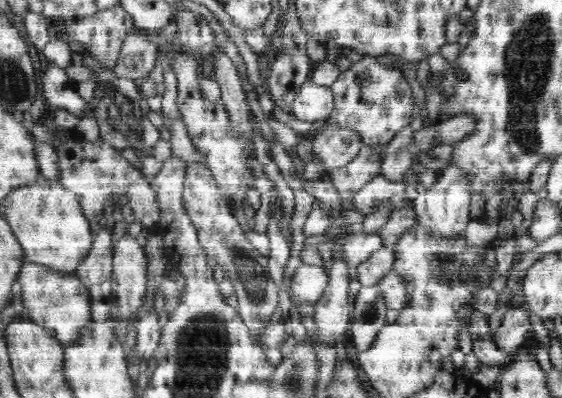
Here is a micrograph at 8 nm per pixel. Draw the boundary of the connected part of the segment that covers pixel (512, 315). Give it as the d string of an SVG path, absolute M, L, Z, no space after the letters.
M527 305L526 308L514 308L512 306L505 313L495 335L492 335L493 342L502 352L515 354L530 336L532 325L527 310L529 310Z

